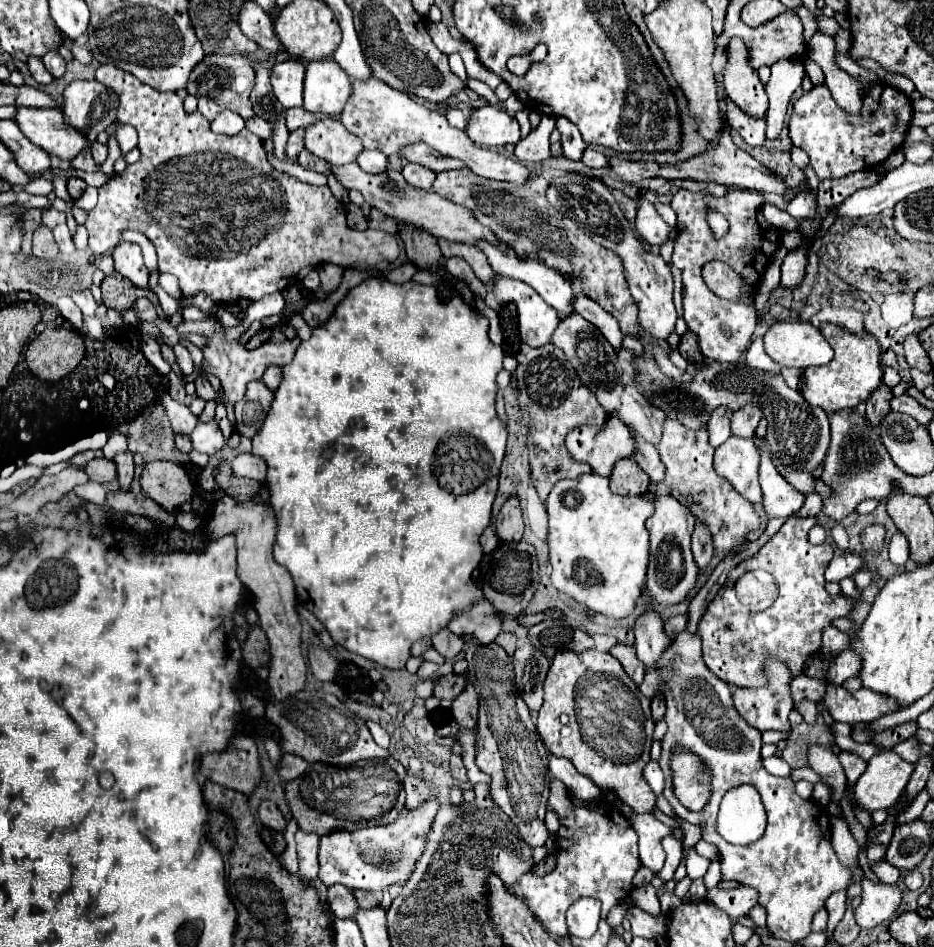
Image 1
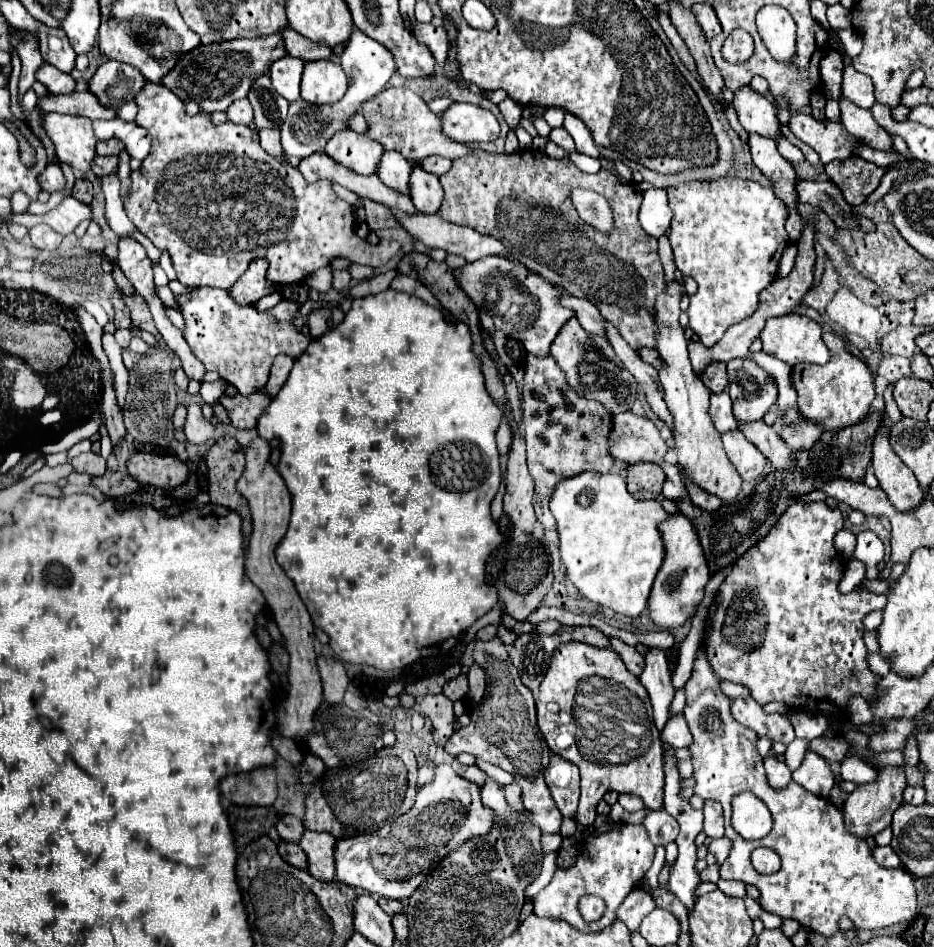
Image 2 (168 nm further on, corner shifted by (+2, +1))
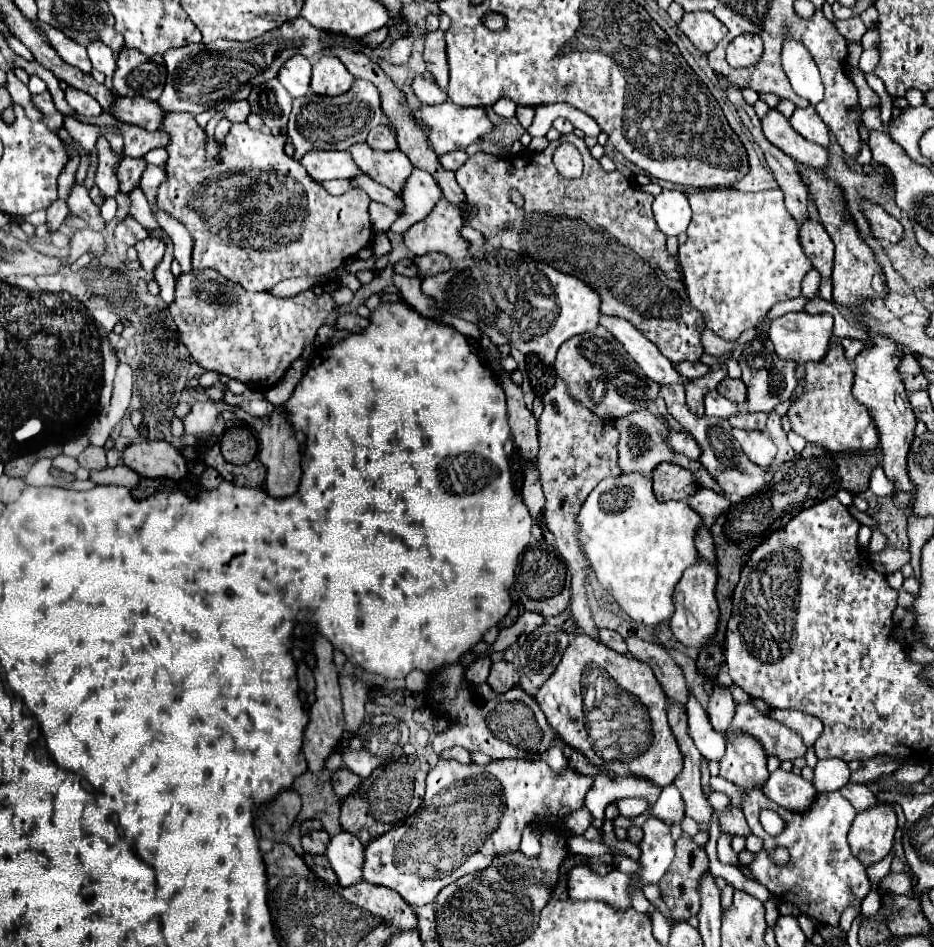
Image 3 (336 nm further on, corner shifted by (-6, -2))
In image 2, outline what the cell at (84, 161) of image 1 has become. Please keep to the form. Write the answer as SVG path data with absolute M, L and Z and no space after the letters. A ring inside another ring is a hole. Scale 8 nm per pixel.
M95 156L91 170L97 176L107 176L117 172L117 168L119 168L119 156Z

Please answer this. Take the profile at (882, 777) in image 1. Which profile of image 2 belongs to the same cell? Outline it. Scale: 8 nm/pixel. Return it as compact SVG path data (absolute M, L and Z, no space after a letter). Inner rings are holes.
M887 766L879 770L879 780L873 784L863 784L859 786L855 792L849 794L847 802L843 804L843 820L845 820L845 830L861 840L879 834L881 830L885 830L891 824L893 812L899 808L899 804L903 802L903 790L905 790L907 782L905 782L905 774L901 768L895 766Z

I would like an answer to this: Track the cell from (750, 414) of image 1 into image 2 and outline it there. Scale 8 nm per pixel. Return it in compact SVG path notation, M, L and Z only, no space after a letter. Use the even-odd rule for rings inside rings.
M733 358L727 362L727 374L733 414L739 422L761 420L777 402L775 380L753 358Z

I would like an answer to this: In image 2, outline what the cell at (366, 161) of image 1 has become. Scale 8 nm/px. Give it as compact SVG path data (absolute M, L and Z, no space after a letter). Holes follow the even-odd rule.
M385 152L383 162L379 164L379 178L385 186L399 190L401 194L409 194L409 176L413 172L413 164L409 164L399 152Z

